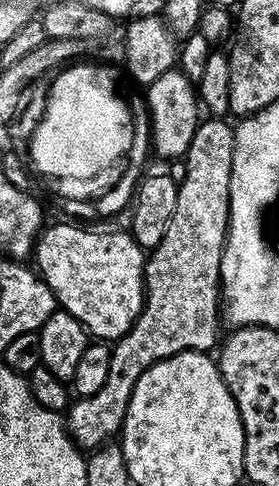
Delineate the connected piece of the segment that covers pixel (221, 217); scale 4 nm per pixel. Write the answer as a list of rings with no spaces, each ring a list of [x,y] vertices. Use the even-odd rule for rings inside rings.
[[[208,117],[197,127],[190,141],[190,149],[182,156],[186,163],[186,179],[178,184],[178,201],[174,201],[174,217],[166,225],[166,237],[151,248],[144,265],[144,307],[121,339],[115,340],[110,357],[110,374],[106,385],[98,393],[77,398],[66,412],[66,426],[71,442],[83,449],[95,449],[115,440],[121,434],[126,409],[138,377],[158,361],[174,357],[183,351],[211,352],[217,346],[222,323],[222,288],[220,270],[224,246],[228,240],[228,214],[230,213],[230,173],[236,132],[233,124],[224,117]]]

